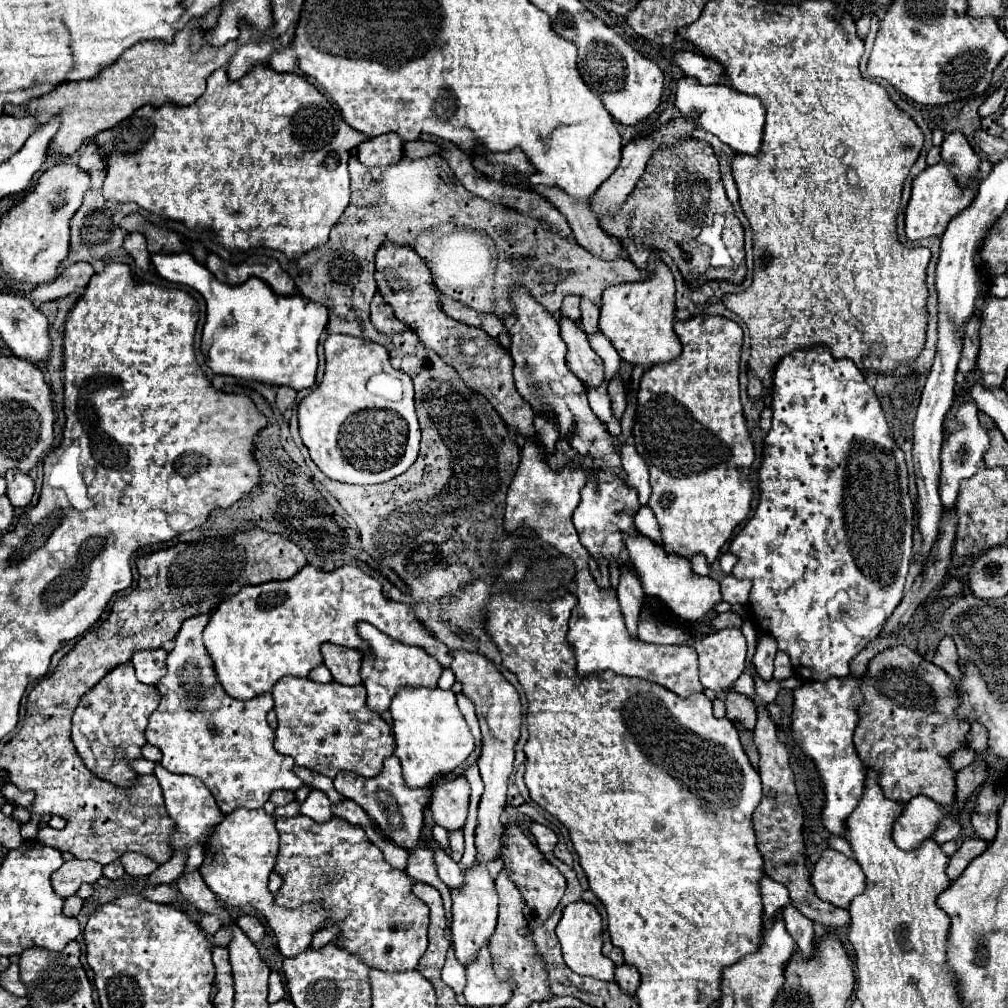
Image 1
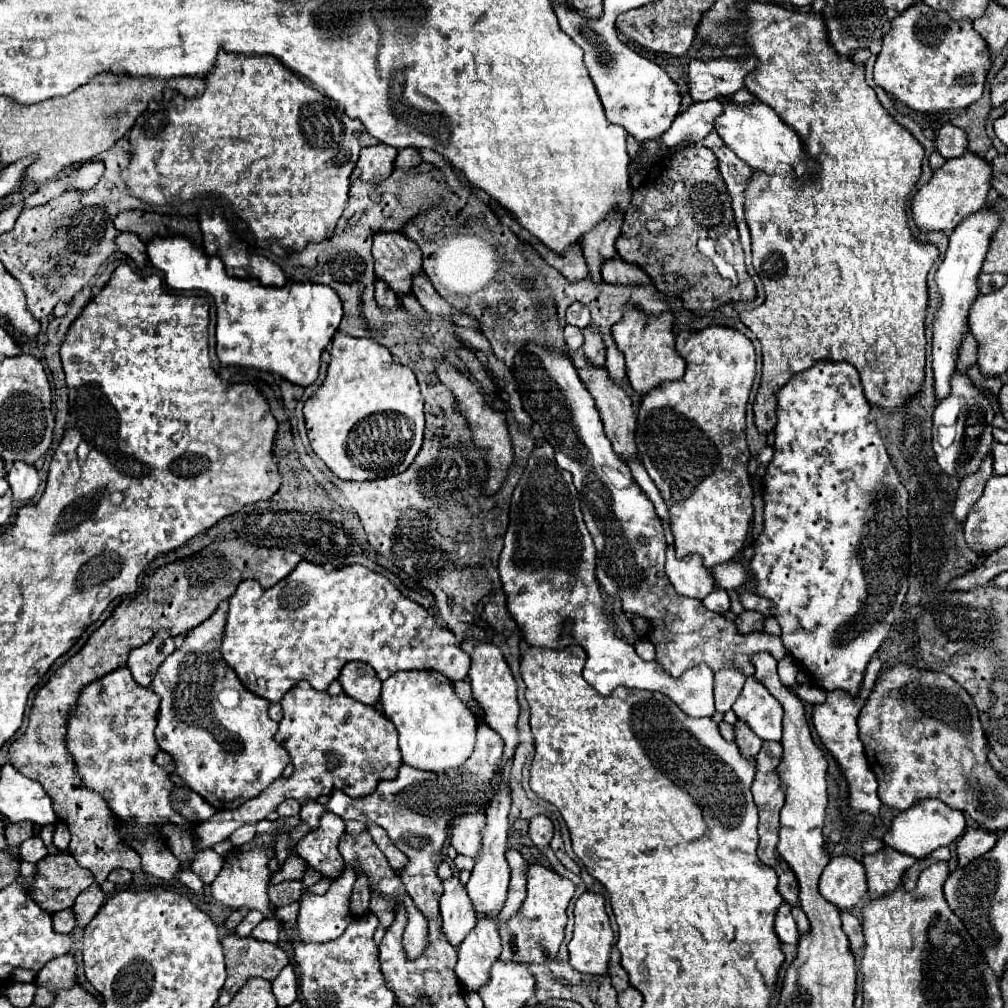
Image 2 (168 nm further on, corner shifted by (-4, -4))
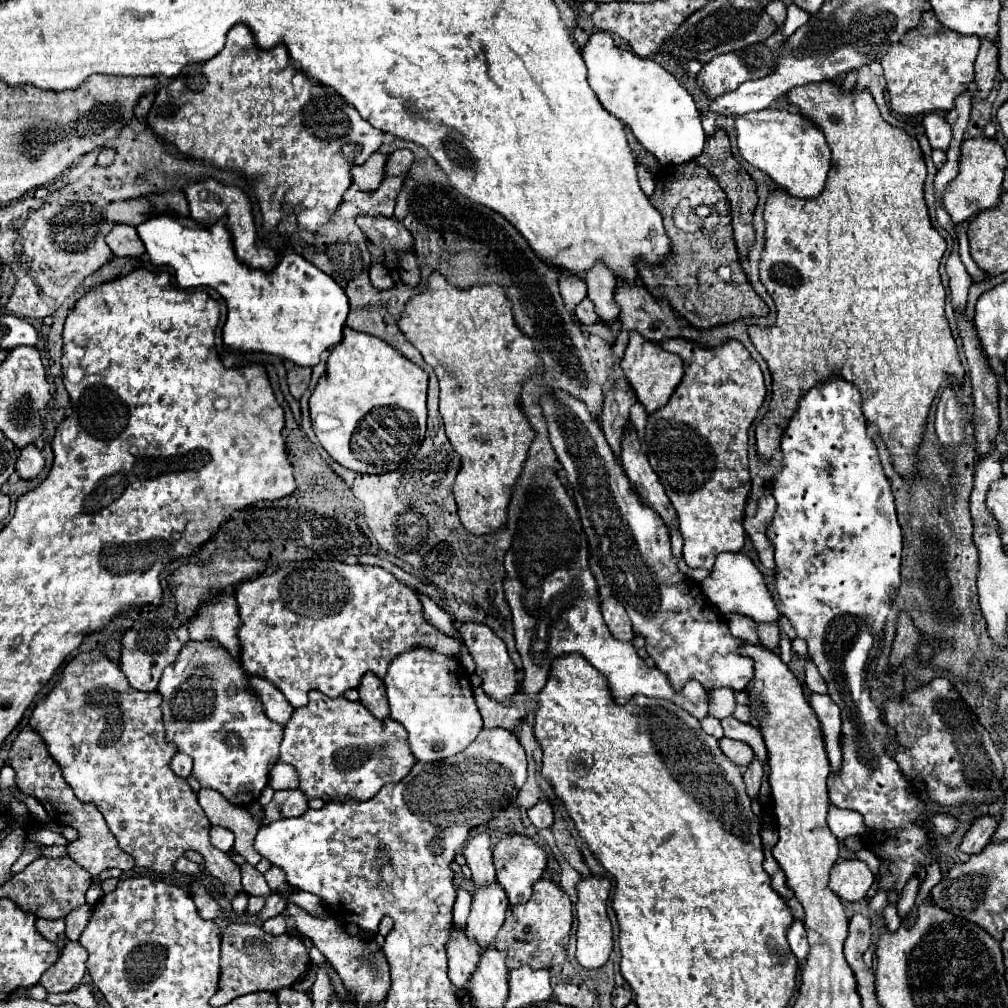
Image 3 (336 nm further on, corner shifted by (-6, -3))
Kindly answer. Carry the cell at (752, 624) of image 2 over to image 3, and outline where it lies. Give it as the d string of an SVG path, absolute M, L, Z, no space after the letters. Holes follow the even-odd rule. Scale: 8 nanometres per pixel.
M772 624L758 626L758 638L768 650L774 650L780 646L780 628L772 626Z

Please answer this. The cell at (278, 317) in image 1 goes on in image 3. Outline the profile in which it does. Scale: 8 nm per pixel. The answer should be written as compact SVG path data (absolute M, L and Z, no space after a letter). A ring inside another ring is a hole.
M164 212L160 216L148 218L136 230L140 240L146 246L150 262L156 266L174 268L176 280L182 288L210 286L210 288L216 288L216 292L220 292L220 296L228 304L228 318L222 330L224 346L240 352L266 352L266 354L282 356L292 360L298 366L316 366L320 362L320 354L342 340L342 328L348 316L348 298L334 278L330 278L320 268L304 260L290 246L286 246L284 256L270 272L250 268L236 258L232 236L226 228L226 222L220 220L214 224L196 226L184 220L190 220L190 218L178 216L176 212Z

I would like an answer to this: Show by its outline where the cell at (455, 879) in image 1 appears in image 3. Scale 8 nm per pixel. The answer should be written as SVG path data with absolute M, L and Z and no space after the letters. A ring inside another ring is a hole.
M452 928L452 938L448 944L448 974L456 988L466 990L472 972L480 960L480 952L472 942L468 942L464 930Z

